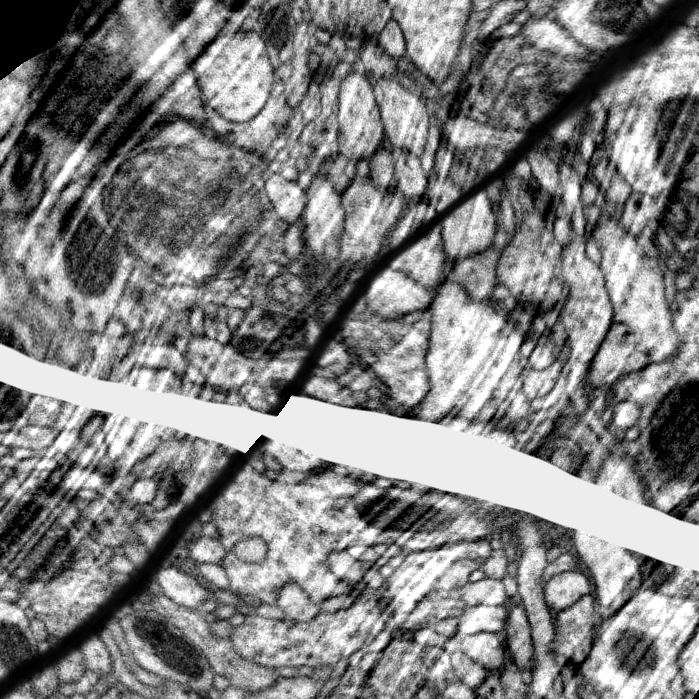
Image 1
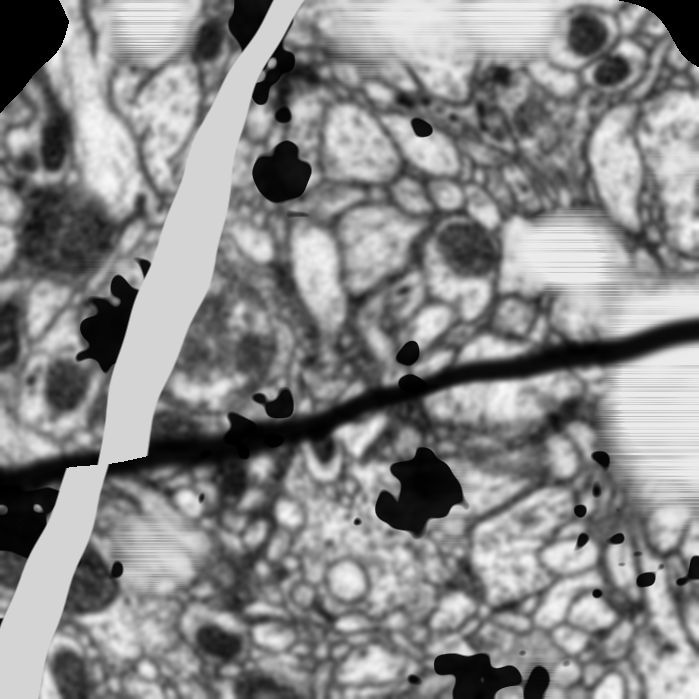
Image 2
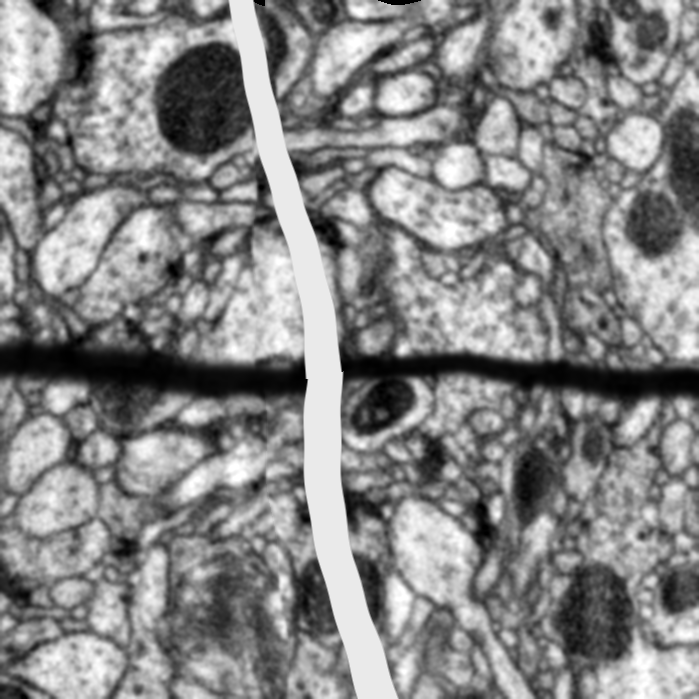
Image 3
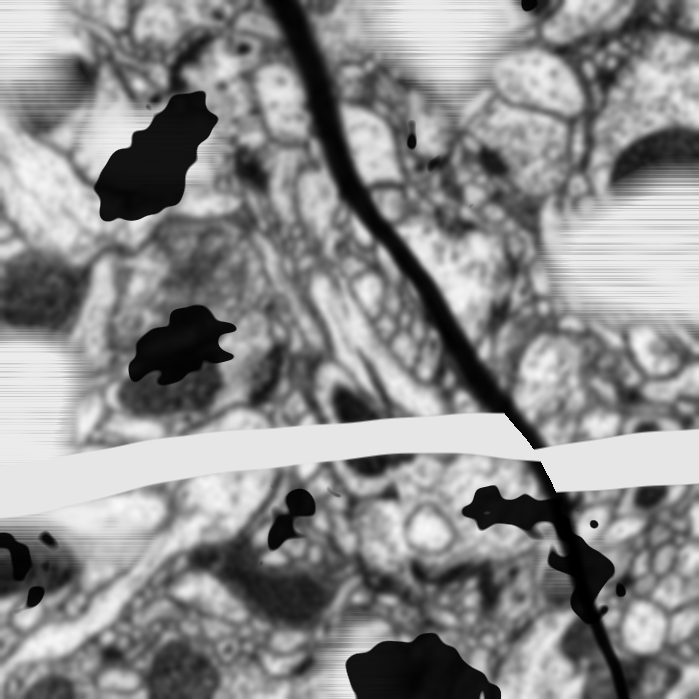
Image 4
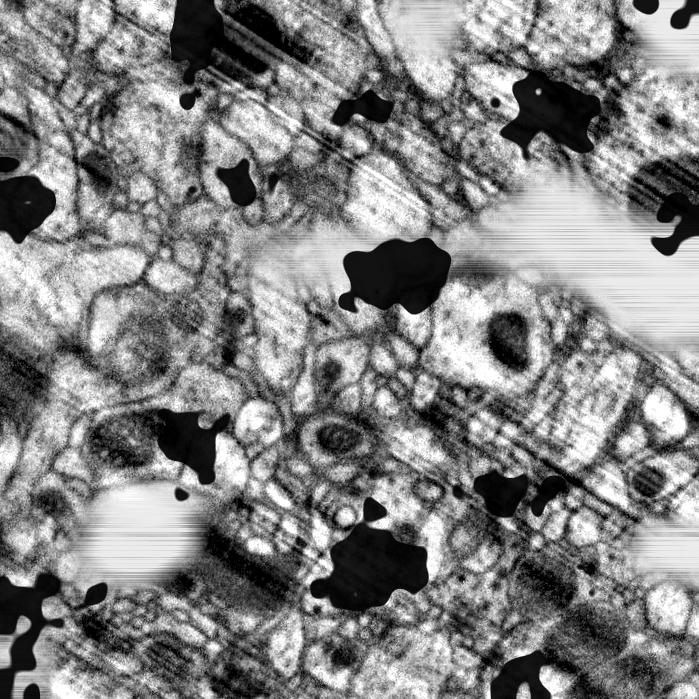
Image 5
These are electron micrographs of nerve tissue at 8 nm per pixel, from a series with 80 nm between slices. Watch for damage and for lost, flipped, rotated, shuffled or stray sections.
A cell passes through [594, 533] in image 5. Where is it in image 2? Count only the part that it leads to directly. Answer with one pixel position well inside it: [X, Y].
[552, 611]

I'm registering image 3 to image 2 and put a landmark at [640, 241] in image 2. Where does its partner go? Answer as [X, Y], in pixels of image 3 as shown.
[15, 321]

